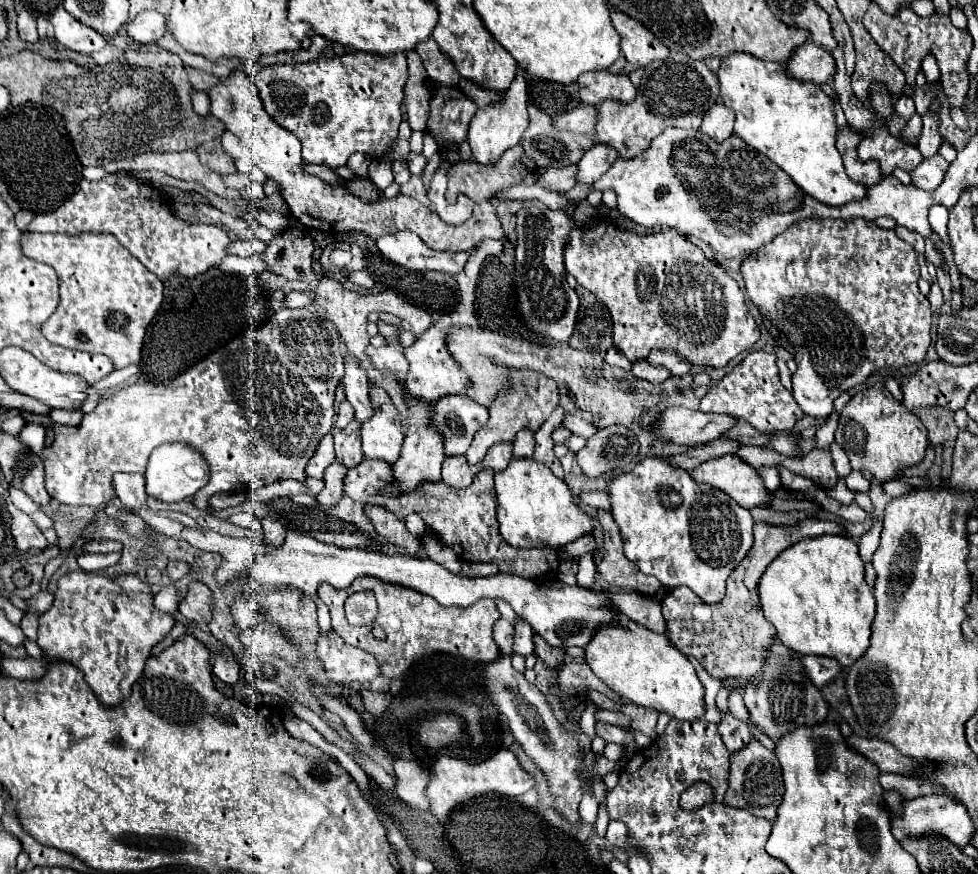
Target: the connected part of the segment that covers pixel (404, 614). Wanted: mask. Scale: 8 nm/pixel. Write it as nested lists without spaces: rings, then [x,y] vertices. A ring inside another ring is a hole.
[[[360,577],[346,589],[334,589],[332,585],[320,585],[318,597],[328,605],[334,631],[350,645],[362,647],[382,661],[382,675],[396,679],[414,663],[414,659],[422,659],[424,655],[444,651],[454,653],[458,657],[470,661],[494,661],[500,655],[498,645],[492,639],[492,627],[500,619],[500,611],[494,601],[478,601],[478,605],[462,607],[442,607],[430,595],[422,595],[414,589],[406,589],[402,585],[384,583],[374,577]],[[356,589],[372,589],[378,603],[378,615],[374,625],[384,625],[386,641],[376,641],[368,633],[368,625],[356,627],[350,625],[344,615],[344,601],[348,595],[356,593]]]

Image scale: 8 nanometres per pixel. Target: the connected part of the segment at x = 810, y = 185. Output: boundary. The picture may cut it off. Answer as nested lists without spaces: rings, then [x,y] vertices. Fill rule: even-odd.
[[[732,53],[722,59],[718,81],[724,105],[736,113],[734,135],[742,137],[750,147],[758,149],[784,169],[804,193],[830,207],[840,207],[866,197],[866,187],[850,179],[844,171],[834,141],[834,103],[818,85],[790,81],[790,77],[782,73],[782,65],[750,57],[748,53]]]

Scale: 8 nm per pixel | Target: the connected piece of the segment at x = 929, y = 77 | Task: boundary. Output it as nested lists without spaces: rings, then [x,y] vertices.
[[[928,57],[928,61],[922,61],[922,73],[928,83],[934,83],[940,79],[940,69],[938,69],[934,57]]]

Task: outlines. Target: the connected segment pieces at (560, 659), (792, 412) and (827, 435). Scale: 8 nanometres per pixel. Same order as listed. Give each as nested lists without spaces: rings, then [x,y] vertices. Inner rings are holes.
[[[534,635],[534,645],[536,645],[536,655],[546,663],[546,667],[550,669],[560,669],[560,665],[564,663],[566,653],[560,647],[550,647],[546,645],[546,641],[542,641],[542,637]]]
[[[752,351],[738,363],[732,373],[720,379],[700,401],[700,411],[704,413],[724,413],[740,421],[750,423],[760,435],[772,435],[784,429],[792,429],[796,421],[804,415],[796,403],[792,391],[786,391],[780,383],[776,355],[770,351]]]
[[[834,411],[834,413],[832,413],[829,419],[826,421],[825,425],[818,428],[816,432],[816,448],[825,449],[830,447],[830,445],[834,442],[834,433],[838,423],[839,415]]]

